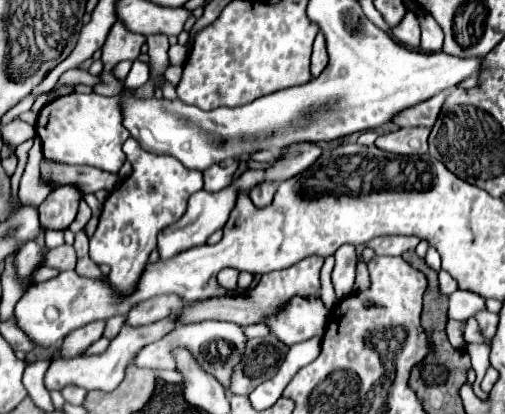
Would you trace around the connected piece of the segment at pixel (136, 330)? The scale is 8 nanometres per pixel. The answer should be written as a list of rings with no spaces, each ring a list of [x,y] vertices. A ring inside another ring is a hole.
[[[168,315],[156,323],[150,323],[150,325],[140,325],[140,327],[132,327],[132,325],[124,325],[120,329],[120,333],[110,341],[108,349],[100,355],[94,355],[94,357],[62,357],[62,359],[56,359],[50,363],[50,369],[46,371],[46,389],[56,389],[60,391],[64,385],[68,383],[74,383],[78,387],[84,387],[84,389],[102,389],[102,391],[114,391],[122,377],[124,377],[124,369],[130,365],[130,361],[134,359],[134,353],[138,353],[138,349],[142,349],[144,345],[148,343],[154,343],[158,339],[162,339],[164,335],[168,335],[176,325],[178,321],[174,321],[176,317],[174,315]]]

